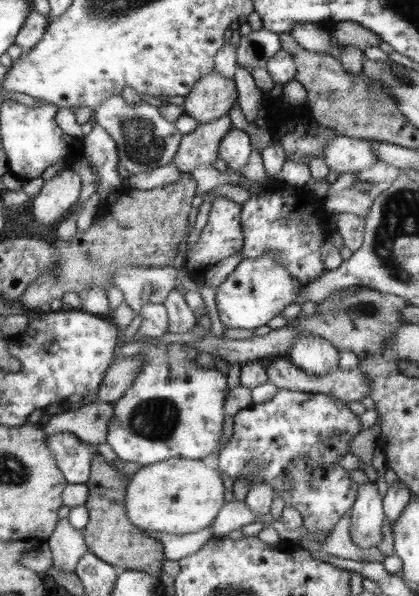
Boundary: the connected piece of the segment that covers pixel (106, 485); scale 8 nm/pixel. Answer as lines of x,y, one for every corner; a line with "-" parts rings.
102,456
93,460
93,467
86,486
88,498
85,503
90,515
87,525
83,529
87,547
99,559
114,564
119,570
137,570
160,577
162,561
165,559
165,547
162,540
155,539
138,527
126,514
126,487
130,485
127,474
121,472

